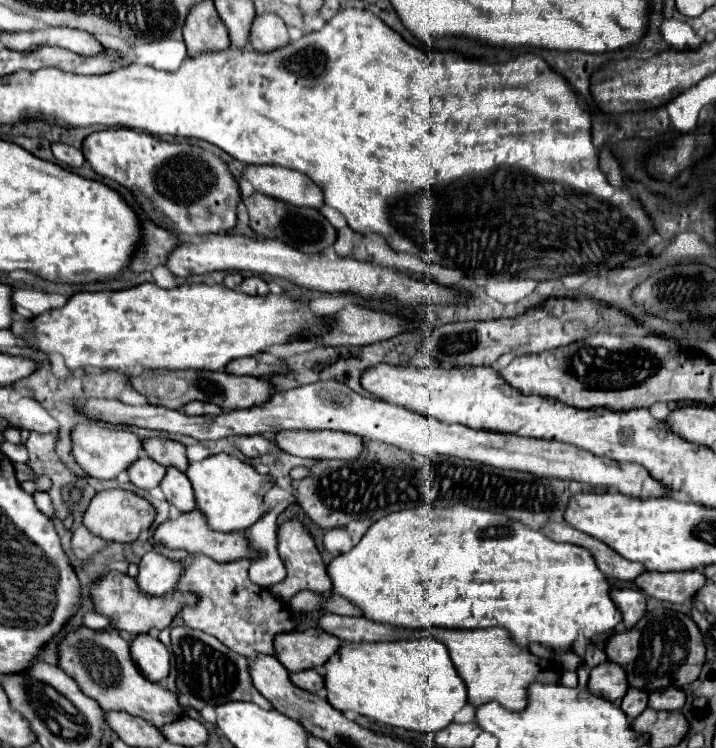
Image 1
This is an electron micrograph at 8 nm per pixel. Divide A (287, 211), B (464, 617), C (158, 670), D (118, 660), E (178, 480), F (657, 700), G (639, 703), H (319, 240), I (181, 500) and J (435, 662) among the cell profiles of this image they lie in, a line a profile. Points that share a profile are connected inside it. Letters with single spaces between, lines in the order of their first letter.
A H
B
C
D
E I
F
G
J

